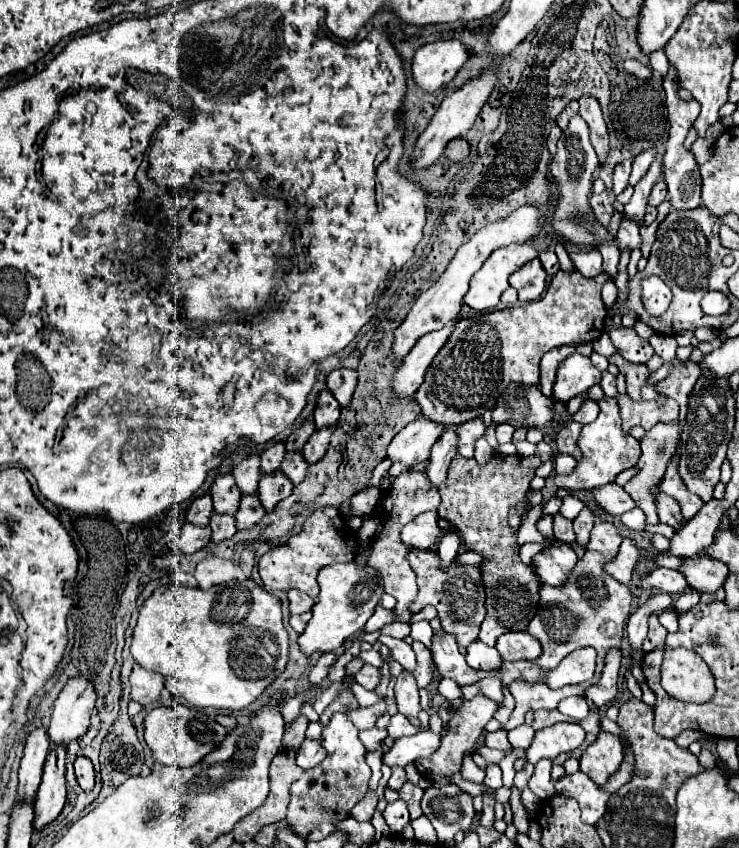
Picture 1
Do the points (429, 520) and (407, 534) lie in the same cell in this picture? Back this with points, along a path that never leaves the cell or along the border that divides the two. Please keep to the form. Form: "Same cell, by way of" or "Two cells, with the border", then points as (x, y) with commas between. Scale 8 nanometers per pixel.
Same cell, by way of (420, 531)

